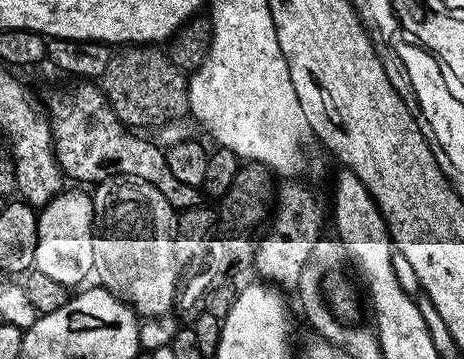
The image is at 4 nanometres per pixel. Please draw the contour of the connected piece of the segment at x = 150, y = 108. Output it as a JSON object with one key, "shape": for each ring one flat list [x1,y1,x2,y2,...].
{"shape":[[132,44,123,46,112,55,101,78,101,87,117,118,131,130,170,124,188,115,188,77,170,61,159,46]]}

